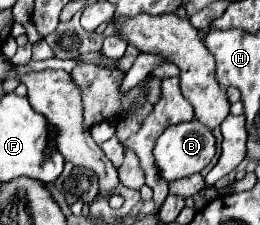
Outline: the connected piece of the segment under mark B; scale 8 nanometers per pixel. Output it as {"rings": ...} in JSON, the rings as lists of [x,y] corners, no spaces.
{"rings":[[[191,120],[191,122],[183,122],[183,124],[175,124],[175,126],[167,128],[159,136],[153,152],[155,152],[155,162],[157,162],[161,178],[167,182],[173,182],[173,180],[187,178],[191,174],[201,172],[211,162],[211,158],[215,154],[215,138],[209,128],[205,128],[197,120]]]}

